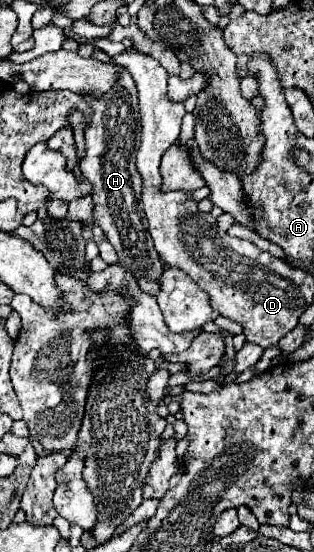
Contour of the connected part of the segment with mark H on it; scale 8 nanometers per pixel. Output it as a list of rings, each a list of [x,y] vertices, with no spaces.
[[[121,67],[121,81],[117,81],[117,85],[113,85],[101,101],[87,101],[93,105],[93,121],[89,129],[85,129],[87,155],[79,167],[95,189],[95,223],[105,231],[125,269],[141,273],[149,279],[159,279],[163,267],[147,229],[147,217],[141,203],[141,175],[135,167],[137,149],[141,145],[141,117],[135,81],[129,77],[127,69]]]

